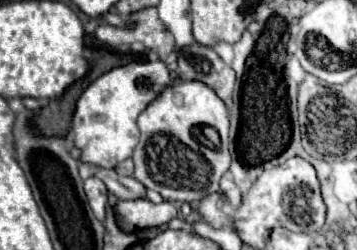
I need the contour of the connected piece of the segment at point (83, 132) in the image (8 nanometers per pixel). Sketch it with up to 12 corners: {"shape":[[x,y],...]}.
{"shape":[[161,60],[99,76],[77,100],[79,160],[115,168],[173,80]]}

